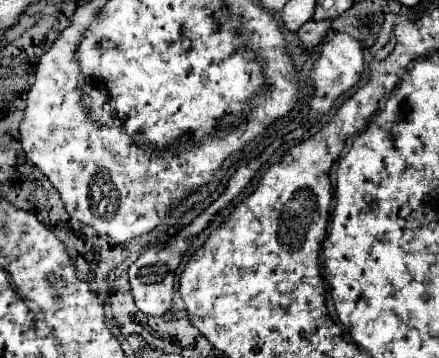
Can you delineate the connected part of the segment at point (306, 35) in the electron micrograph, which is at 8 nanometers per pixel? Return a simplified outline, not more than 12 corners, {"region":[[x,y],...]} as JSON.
{"region":[[329,19],[309,21],[297,31],[301,47],[315,47],[331,27]]}

